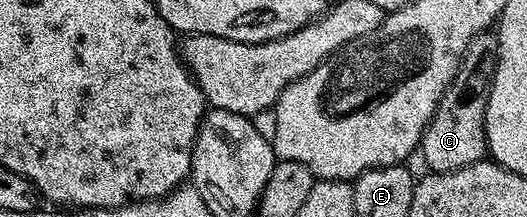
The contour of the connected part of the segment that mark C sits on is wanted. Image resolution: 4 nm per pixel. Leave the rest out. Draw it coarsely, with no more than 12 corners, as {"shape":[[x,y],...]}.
{"shape":[[497,37],[469,43],[419,155],[430,172],[486,158]]}

